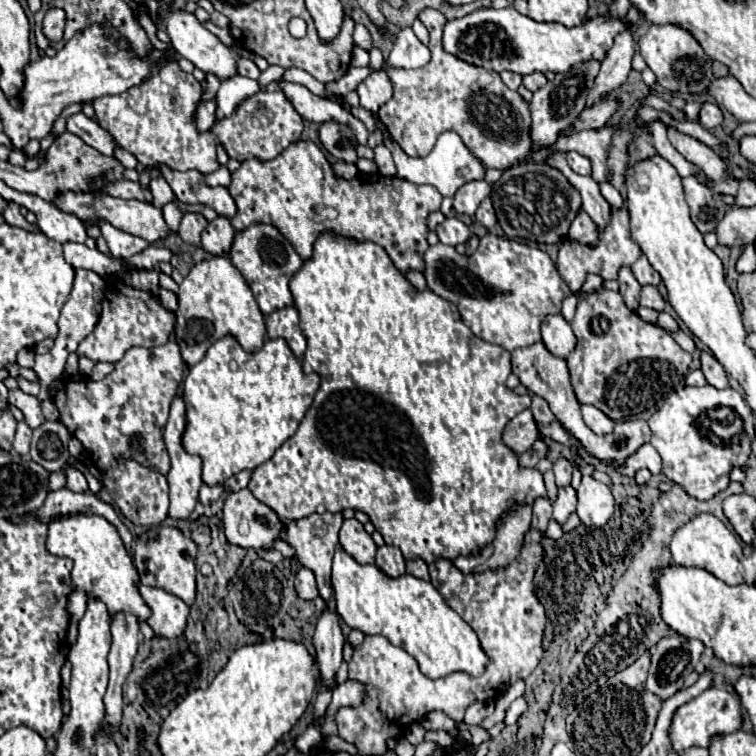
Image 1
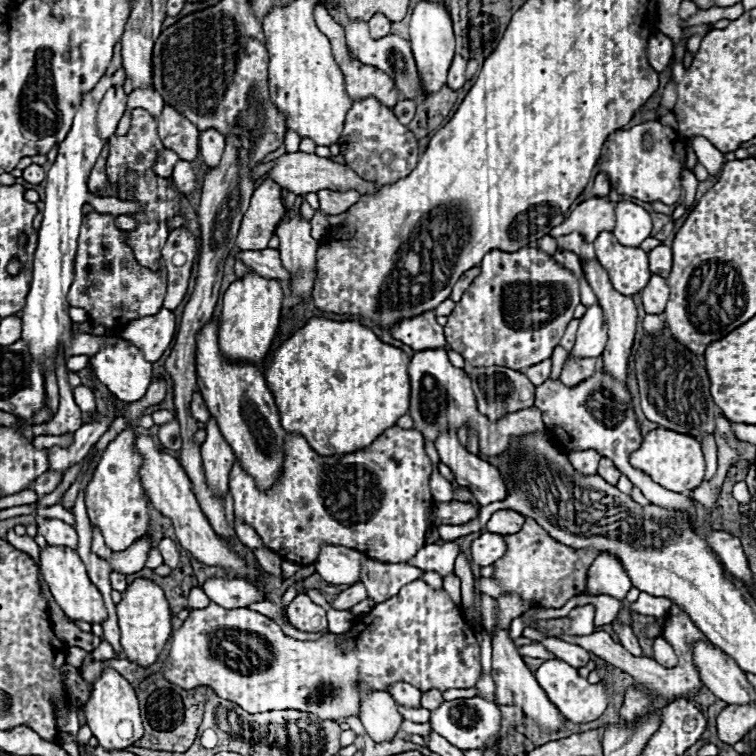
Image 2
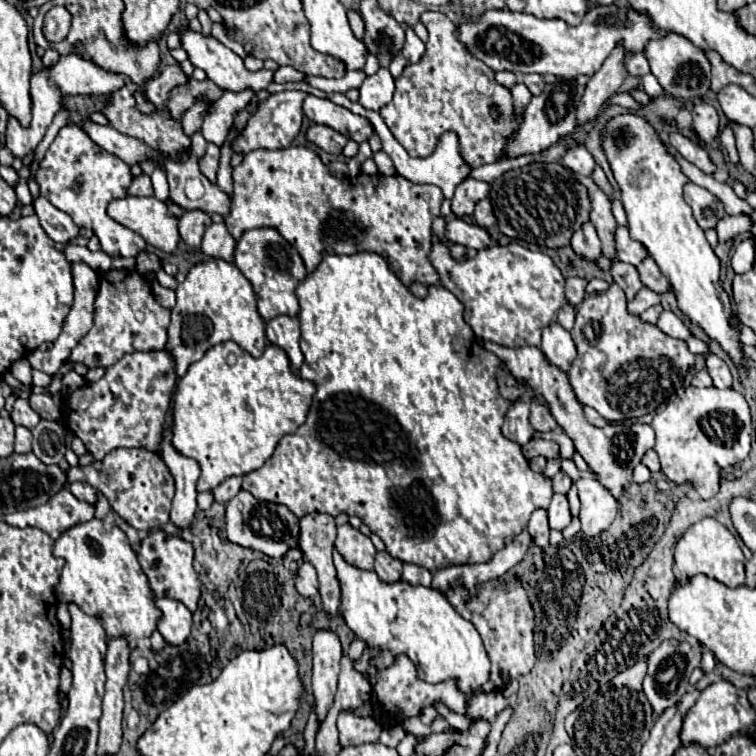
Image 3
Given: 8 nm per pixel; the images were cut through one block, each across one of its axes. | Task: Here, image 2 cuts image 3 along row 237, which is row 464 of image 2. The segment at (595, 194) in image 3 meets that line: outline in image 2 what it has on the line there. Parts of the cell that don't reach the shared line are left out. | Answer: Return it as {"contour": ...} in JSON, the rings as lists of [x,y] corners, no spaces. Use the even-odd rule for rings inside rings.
{"contour":[[[600,458],[600,464],[598,464],[598,474],[608,482],[608,484],[616,484],[618,478],[620,478],[620,472],[618,468],[614,468],[614,464],[606,458]]]}

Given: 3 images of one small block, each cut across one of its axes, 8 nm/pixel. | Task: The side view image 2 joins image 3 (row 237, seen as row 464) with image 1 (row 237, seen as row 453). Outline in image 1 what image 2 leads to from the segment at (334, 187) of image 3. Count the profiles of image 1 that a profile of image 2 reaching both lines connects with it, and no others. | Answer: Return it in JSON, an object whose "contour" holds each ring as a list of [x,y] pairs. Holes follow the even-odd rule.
{"contour":[[[310,140],[292,142],[280,156],[276,156],[270,162],[260,162],[260,160],[242,162],[242,166],[236,172],[232,172],[232,182],[228,190],[238,206],[238,214],[230,220],[236,232],[244,230],[246,226],[254,222],[272,224],[294,246],[294,250],[306,260],[312,254],[312,244],[316,236],[324,230],[334,230],[340,236],[348,236],[354,240],[370,240],[370,242],[380,244],[388,252],[388,256],[392,258],[392,262],[396,264],[400,272],[424,270],[422,254],[428,248],[426,216],[434,210],[440,210],[440,202],[442,202],[442,194],[434,186],[412,184],[398,176],[386,178],[382,174],[372,174],[372,176],[358,174],[354,180],[338,178],[330,162],[324,158],[322,150]]]}

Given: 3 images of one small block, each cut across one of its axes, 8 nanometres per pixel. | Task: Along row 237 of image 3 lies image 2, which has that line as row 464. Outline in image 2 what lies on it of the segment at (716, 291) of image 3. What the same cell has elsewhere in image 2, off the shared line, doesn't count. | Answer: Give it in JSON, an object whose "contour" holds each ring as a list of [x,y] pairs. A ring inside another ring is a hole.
{"contour":[[[656,428],[656,430],[648,432],[644,436],[640,448],[632,452],[630,464],[634,468],[642,470],[644,474],[648,474],[660,486],[664,486],[672,492],[680,492],[680,494],[686,494],[686,492],[692,492],[694,488],[698,488],[702,484],[704,468],[706,468],[698,440],[694,440],[692,436],[686,436],[686,434],[666,430],[666,428]]]}

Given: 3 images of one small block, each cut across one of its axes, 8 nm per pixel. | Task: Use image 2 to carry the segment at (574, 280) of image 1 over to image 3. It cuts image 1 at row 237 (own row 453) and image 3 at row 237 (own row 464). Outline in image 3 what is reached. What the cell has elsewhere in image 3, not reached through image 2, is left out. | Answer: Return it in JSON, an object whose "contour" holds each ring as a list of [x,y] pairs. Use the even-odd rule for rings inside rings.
{"contour":[[[618,226],[618,230],[616,230],[616,260],[638,266],[646,256],[648,256],[648,250],[644,248],[644,244],[632,240],[626,226]]]}

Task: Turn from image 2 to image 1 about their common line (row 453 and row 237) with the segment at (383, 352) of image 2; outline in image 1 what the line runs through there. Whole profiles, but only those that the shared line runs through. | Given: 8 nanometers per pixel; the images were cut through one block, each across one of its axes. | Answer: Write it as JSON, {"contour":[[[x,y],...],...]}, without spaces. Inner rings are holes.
{"contour":[[[332,230],[322,232],[314,242],[314,252],[308,260],[304,260],[302,268],[290,278],[290,290],[294,296],[294,304],[300,312],[300,328],[308,340],[308,348],[304,352],[304,364],[322,376],[320,390],[314,396],[312,406],[308,408],[304,420],[298,426],[298,432],[288,438],[276,454],[258,466],[252,474],[248,490],[266,506],[270,506],[284,520],[300,520],[310,514],[324,512],[342,512],[346,508],[362,510],[370,516],[376,530],[384,536],[386,544],[398,546],[406,560],[422,558],[428,564],[440,558],[454,560],[458,556],[476,554],[482,546],[492,542],[494,524],[502,512],[510,508],[512,502],[528,502],[532,504],[538,496],[546,496],[546,486],[542,472],[520,468],[518,456],[502,444],[502,430],[514,414],[531,406],[531,397],[526,394],[518,396],[506,386],[506,378],[512,372],[510,352],[502,346],[486,342],[472,334],[472,330],[462,322],[458,308],[436,296],[432,290],[416,290],[406,276],[390,262],[390,256],[382,246],[374,242],[358,242],[354,238],[346,238],[334,234]]]}

